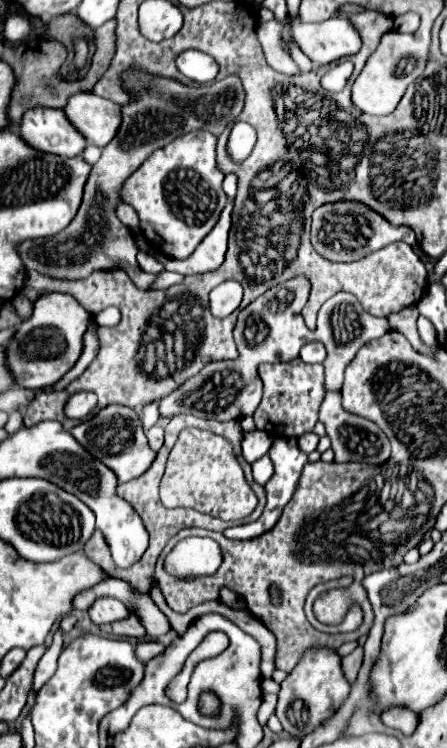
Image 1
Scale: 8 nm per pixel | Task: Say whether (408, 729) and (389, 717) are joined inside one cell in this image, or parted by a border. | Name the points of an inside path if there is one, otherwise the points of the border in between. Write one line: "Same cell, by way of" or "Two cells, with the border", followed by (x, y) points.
Same cell, by way of (399, 720)

